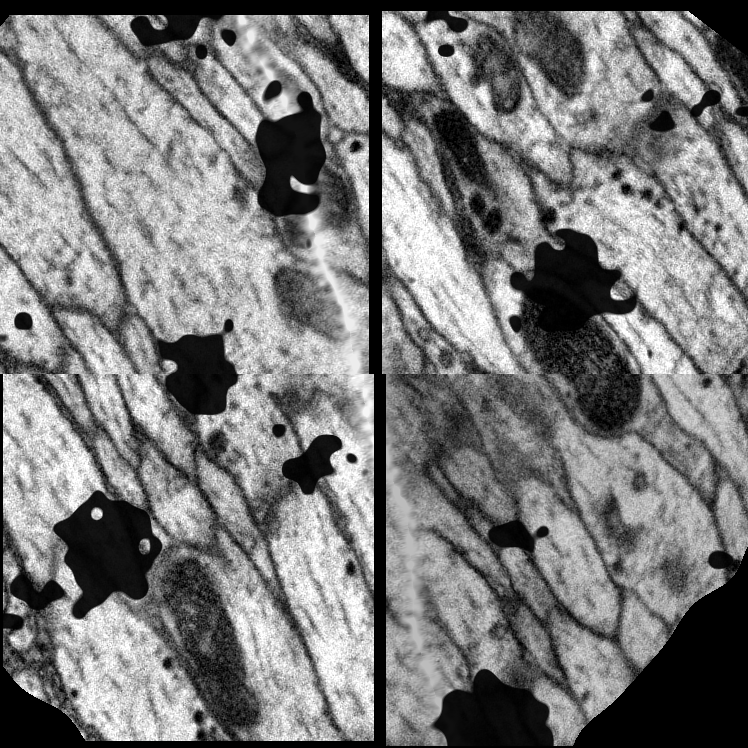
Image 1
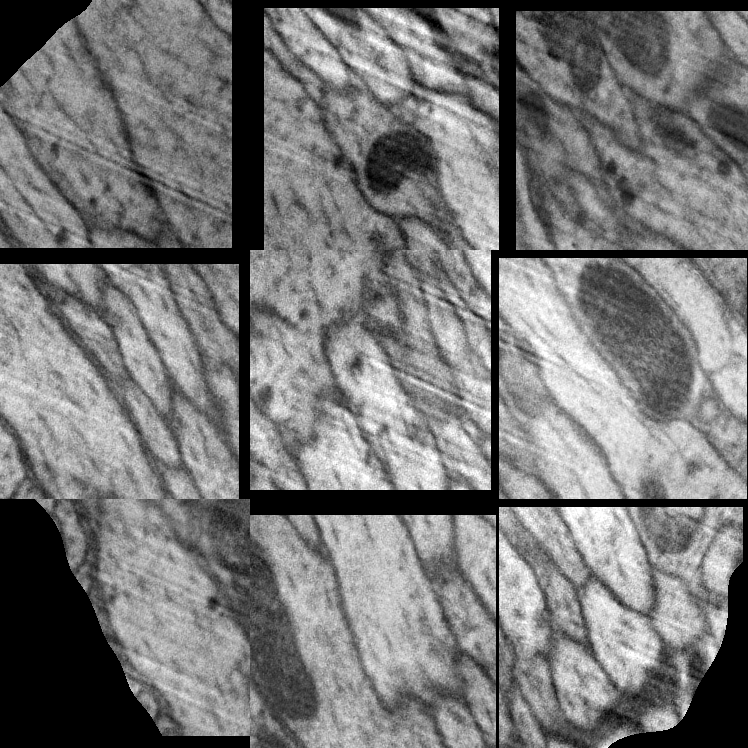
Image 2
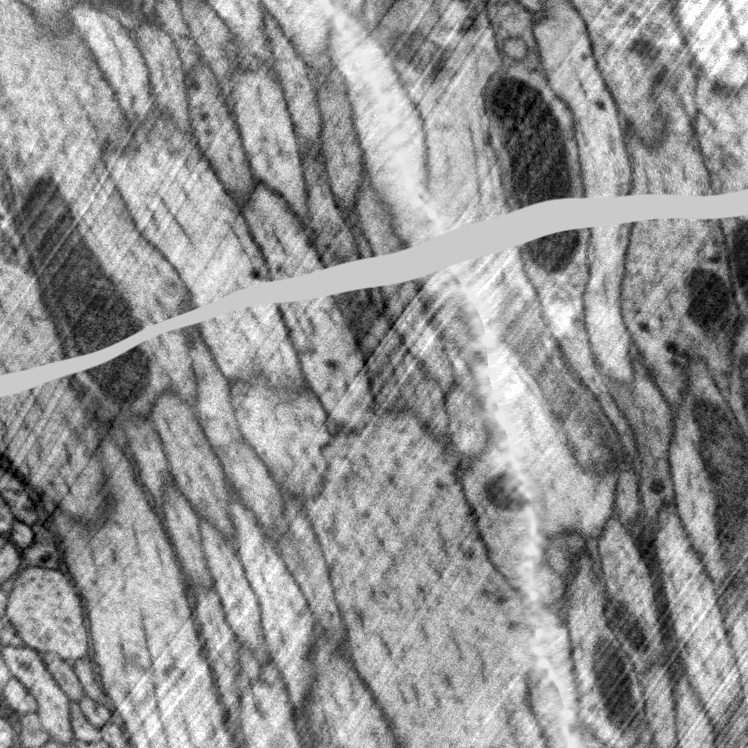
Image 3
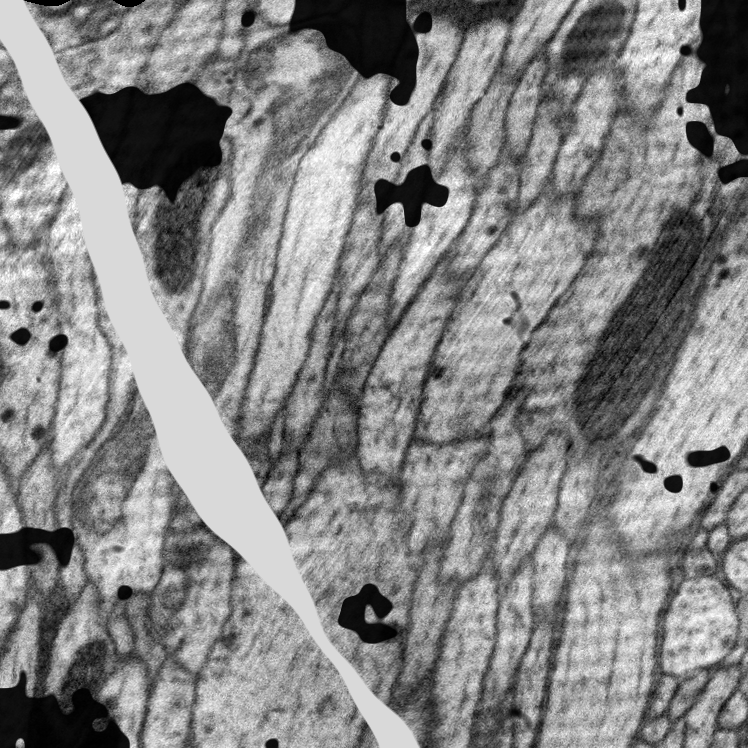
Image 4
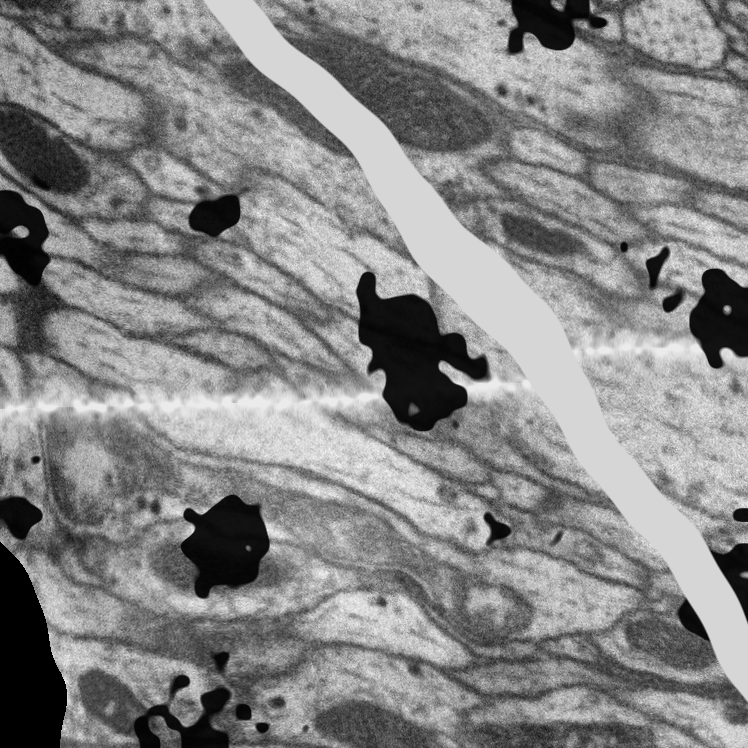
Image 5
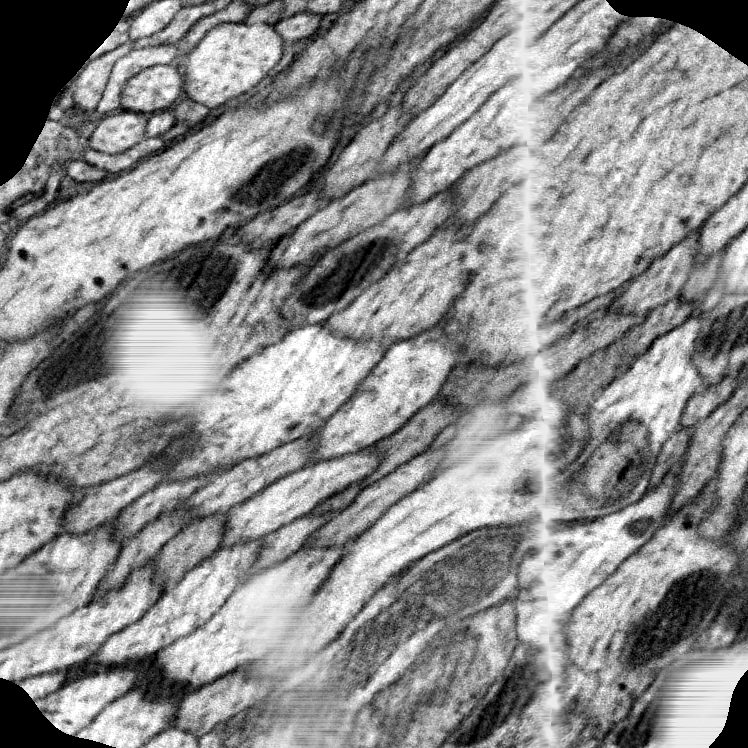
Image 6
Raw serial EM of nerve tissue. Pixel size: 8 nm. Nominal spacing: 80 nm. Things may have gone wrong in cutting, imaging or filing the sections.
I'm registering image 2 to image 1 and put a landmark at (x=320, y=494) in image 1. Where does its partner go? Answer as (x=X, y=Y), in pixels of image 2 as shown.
(x=370, y=453)

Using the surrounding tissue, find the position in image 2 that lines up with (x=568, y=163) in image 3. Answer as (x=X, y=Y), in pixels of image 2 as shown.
(x=658, y=307)

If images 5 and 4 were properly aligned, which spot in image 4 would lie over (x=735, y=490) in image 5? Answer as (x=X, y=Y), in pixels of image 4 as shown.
(x=227, y=706)

